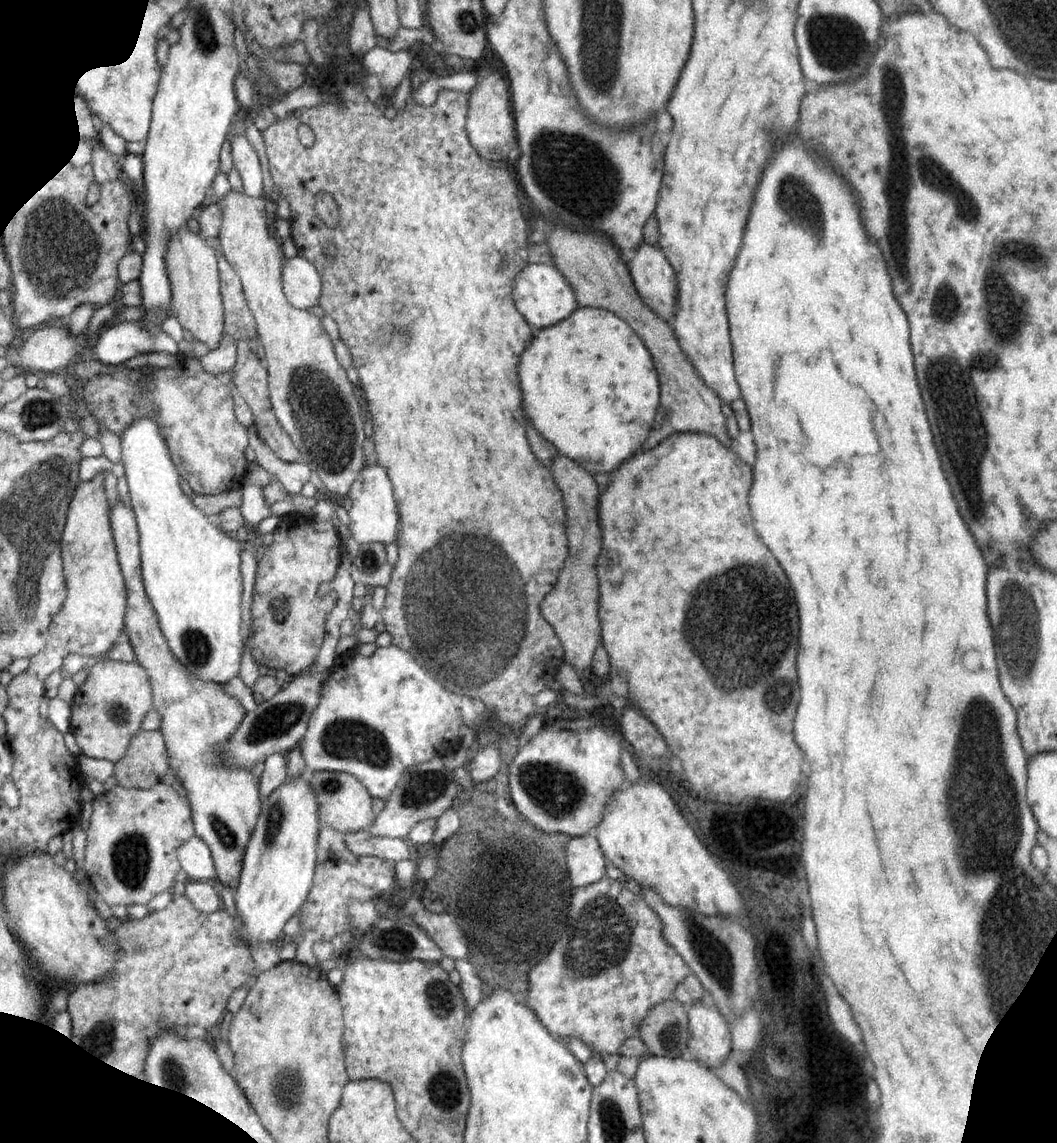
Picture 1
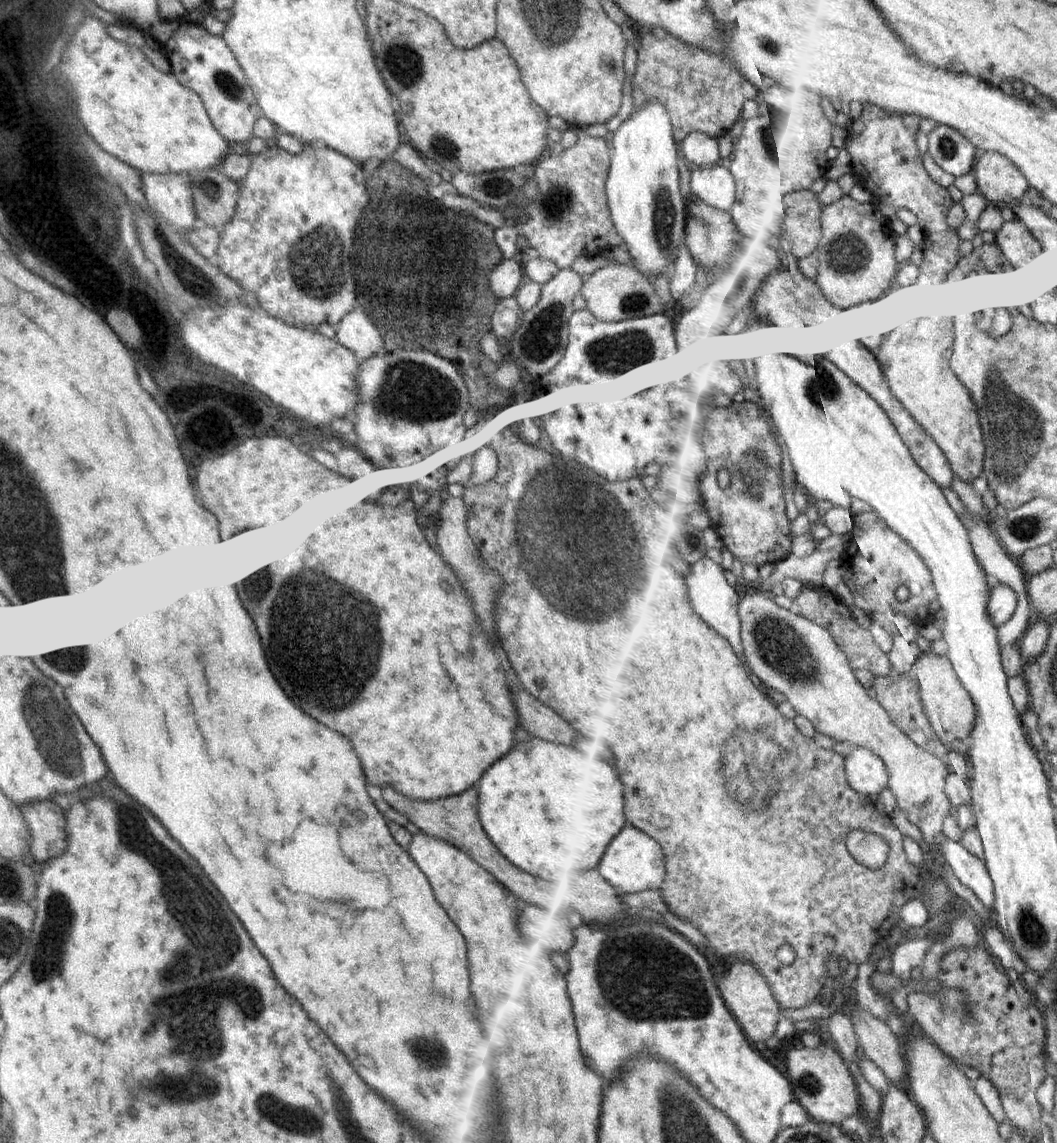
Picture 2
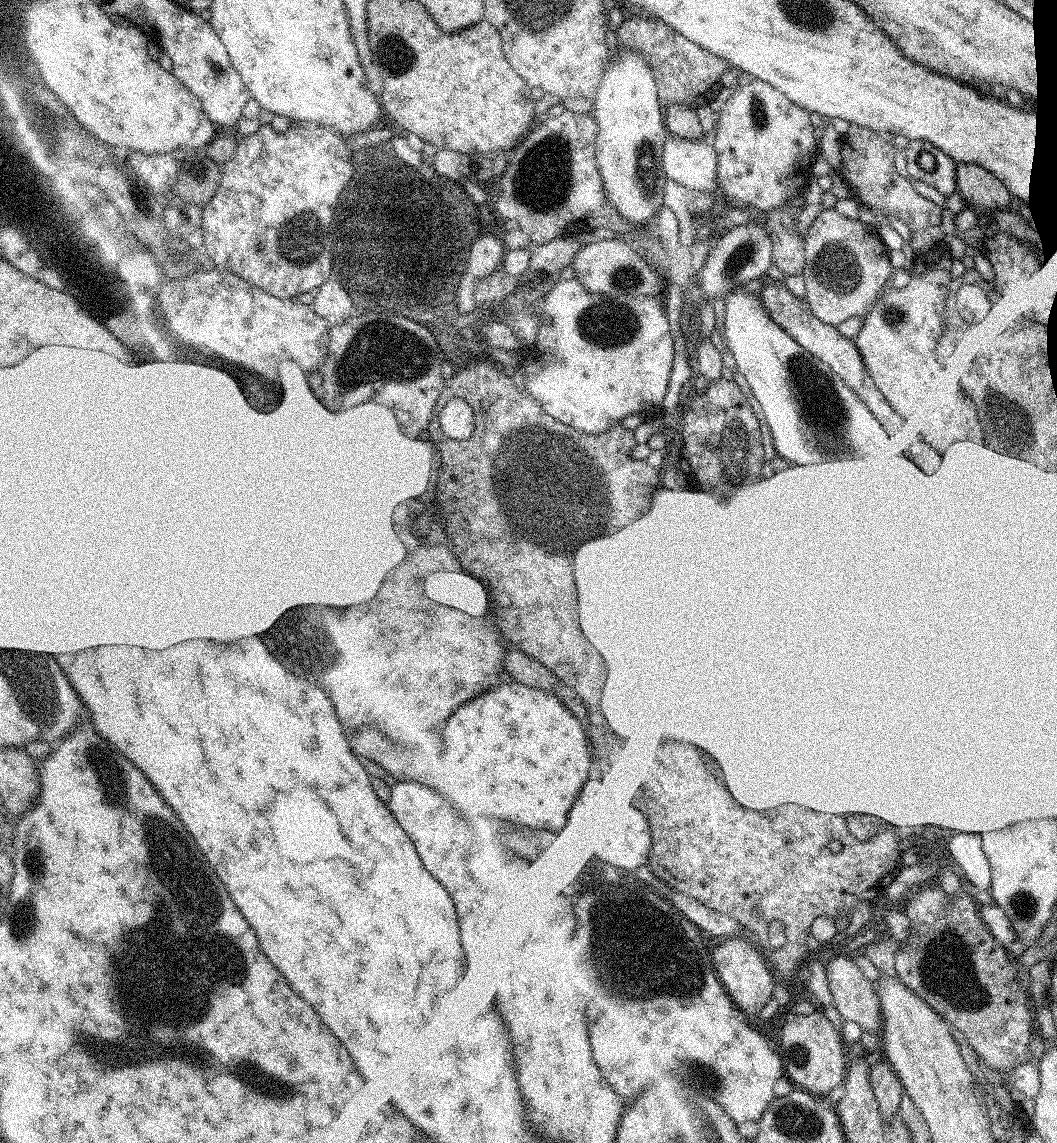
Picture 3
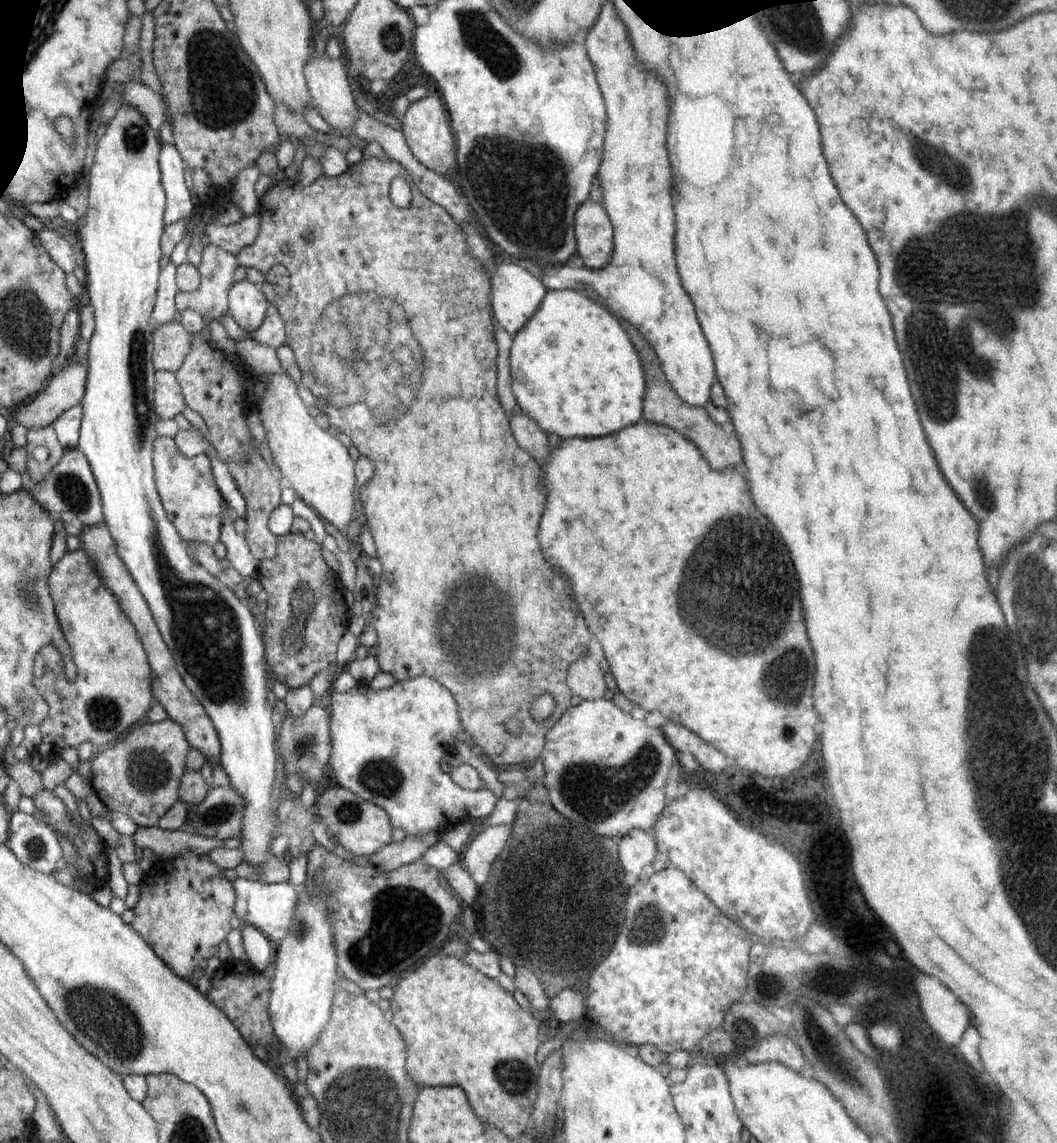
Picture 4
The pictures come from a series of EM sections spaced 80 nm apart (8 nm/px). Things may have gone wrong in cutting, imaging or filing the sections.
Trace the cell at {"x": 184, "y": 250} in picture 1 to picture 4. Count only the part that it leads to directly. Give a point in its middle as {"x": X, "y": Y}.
{"x": 170, "y": 342}

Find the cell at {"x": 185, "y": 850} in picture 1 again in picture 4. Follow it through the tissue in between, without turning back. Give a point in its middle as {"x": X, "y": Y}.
{"x": 269, "y": 907}

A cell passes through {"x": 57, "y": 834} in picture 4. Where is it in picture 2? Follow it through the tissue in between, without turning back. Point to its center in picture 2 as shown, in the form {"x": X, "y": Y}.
{"x": 954, "y": 154}

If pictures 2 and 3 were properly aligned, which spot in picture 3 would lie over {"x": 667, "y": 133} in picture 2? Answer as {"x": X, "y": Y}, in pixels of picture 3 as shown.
{"x": 651, "y": 108}

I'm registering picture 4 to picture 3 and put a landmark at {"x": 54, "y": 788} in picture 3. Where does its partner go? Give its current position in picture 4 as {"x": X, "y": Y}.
{"x": 1037, "y": 476}

